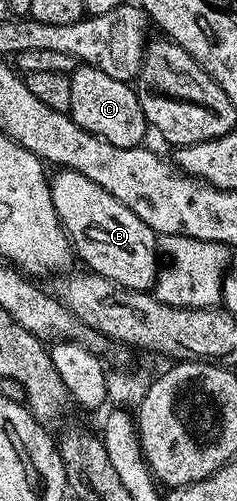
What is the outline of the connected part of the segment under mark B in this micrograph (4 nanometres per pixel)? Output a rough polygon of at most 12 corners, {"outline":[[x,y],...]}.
{"outline":[[83,173],[49,188],[78,260],[152,292],[159,236]]}

